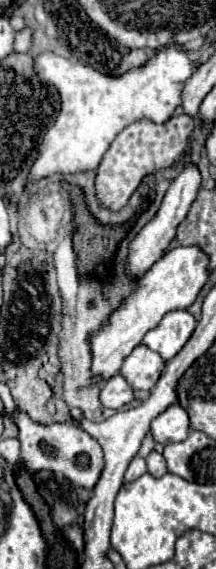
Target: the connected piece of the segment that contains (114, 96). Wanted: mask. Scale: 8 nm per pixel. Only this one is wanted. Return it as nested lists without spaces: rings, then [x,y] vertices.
[[[170,46],[156,52],[140,70],[130,70],[120,78],[100,74],[82,62],[62,58],[54,52],[40,52],[34,56],[34,70],[46,84],[52,84],[58,90],[62,110],[44,136],[28,184],[50,174],[74,174],[98,168],[116,134],[136,120],[146,118],[164,124],[178,110],[184,82],[192,76],[196,66],[192,66],[180,46]]]

